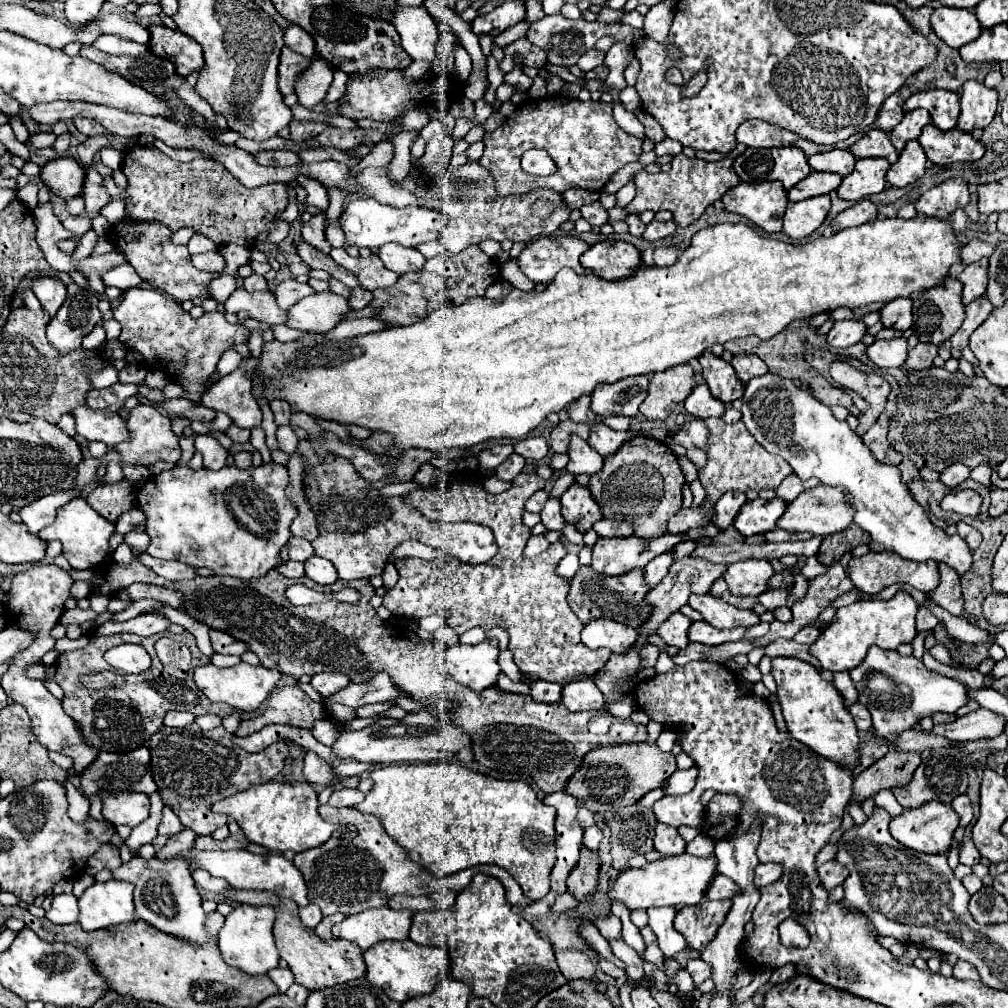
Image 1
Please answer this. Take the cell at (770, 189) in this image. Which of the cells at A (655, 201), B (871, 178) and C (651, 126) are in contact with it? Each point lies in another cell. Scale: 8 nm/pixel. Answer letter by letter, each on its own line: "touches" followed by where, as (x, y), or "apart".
A: touches (729, 189)
B: apart
C: apart

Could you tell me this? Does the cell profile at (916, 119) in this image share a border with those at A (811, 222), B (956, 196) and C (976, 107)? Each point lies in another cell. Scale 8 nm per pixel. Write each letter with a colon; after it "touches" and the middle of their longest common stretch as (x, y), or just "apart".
A: apart
B: apart
C: apart

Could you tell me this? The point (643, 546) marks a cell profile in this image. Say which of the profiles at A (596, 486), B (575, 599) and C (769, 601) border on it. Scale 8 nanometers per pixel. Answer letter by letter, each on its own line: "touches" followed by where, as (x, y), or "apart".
A: touches (648, 538)
B: touches (613, 576)
C: apart

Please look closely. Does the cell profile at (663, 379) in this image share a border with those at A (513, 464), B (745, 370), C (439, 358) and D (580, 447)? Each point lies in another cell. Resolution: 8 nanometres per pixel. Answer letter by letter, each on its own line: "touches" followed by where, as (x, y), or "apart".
A: apart
B: apart
C: touches (669, 367)
D: apart

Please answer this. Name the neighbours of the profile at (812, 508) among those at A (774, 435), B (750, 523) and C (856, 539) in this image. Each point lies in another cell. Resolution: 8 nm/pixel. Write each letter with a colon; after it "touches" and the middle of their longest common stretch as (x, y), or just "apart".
A: touches (848, 496)
B: touches (783, 515)
C: touches (838, 530)

